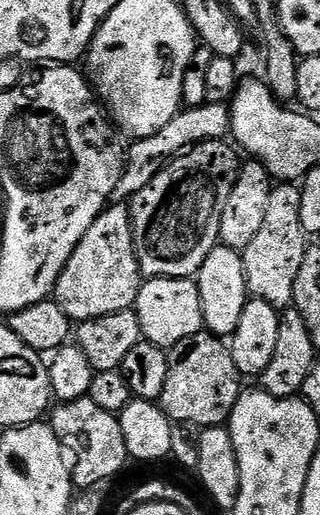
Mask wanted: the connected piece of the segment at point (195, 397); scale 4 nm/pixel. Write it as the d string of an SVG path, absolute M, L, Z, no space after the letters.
M210 332L190 335L168 353L166 387L158 402L174 423L194 423L201 427L224 425L242 392L242 378L232 358L231 348Z

